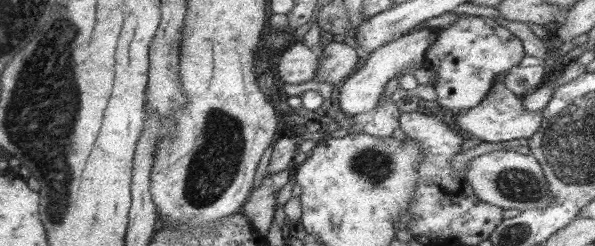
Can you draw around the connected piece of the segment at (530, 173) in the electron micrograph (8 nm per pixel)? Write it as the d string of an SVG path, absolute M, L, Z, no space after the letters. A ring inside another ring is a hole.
M504 149L493 151L475 157L469 163L469 186L475 191L477 198L489 205L500 206L503 210L515 209L521 212L533 209L545 209L547 205L553 205L552 187L548 179L541 175L544 171L539 159L533 155L525 155Z

